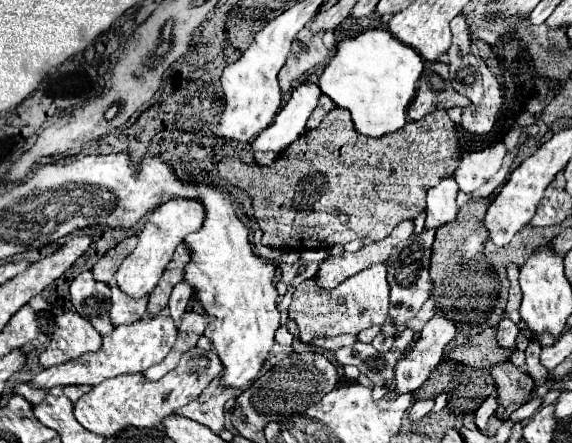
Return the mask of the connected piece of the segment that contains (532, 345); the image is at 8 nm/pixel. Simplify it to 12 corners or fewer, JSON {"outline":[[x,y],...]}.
{"outline":[[531,341],[525,351],[526,372],[536,388],[549,372],[540,363],[541,346]]}

